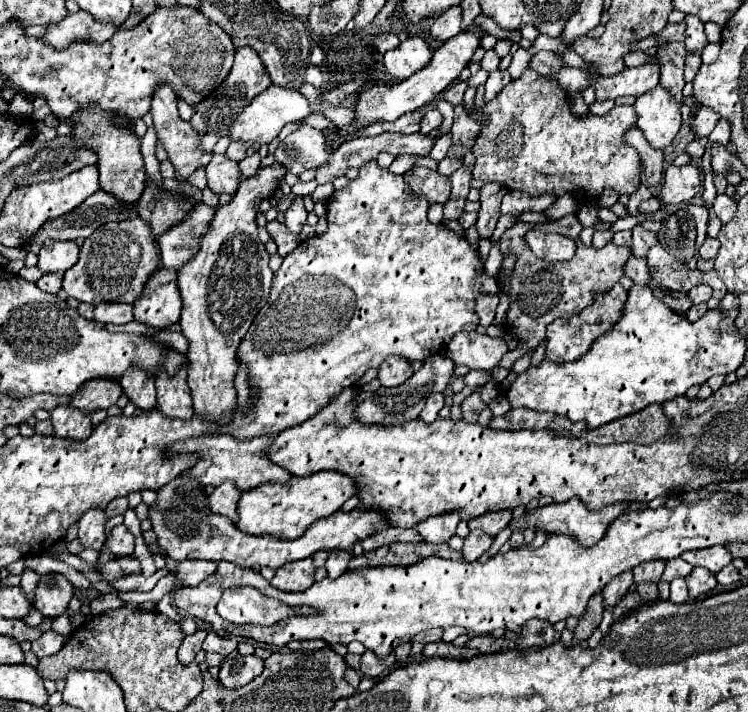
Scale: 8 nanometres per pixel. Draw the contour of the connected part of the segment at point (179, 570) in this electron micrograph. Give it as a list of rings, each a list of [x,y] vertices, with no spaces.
[[[184,560],[184,562],[178,562],[174,576],[182,586],[196,586],[204,578],[208,578],[208,574],[212,574],[214,570],[216,570],[216,562]]]

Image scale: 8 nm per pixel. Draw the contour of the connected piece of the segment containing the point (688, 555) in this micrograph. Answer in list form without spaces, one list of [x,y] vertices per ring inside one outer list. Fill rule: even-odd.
[[[712,546],[712,548],[704,548],[704,550],[688,550],[680,558],[684,558],[692,566],[704,566],[710,572],[722,570],[732,560],[726,546]]]

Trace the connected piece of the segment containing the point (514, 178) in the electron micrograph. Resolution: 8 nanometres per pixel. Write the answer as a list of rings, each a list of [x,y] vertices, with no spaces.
[[[526,70],[520,78],[506,84],[496,98],[488,100],[480,108],[472,108],[468,114],[480,124],[480,134],[472,146],[452,144],[448,150],[450,158],[464,158],[468,152],[476,156],[474,178],[480,182],[500,182],[508,190],[520,190],[528,196],[574,192],[582,198],[598,198],[604,188],[616,192],[632,194],[640,184],[640,156],[638,152],[624,142],[624,132],[628,126],[636,124],[634,106],[614,106],[606,116],[574,116],[570,112],[568,94],[554,80]]]

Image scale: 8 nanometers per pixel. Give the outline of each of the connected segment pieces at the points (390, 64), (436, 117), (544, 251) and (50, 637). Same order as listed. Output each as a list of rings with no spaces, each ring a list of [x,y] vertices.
[[[410,36],[398,48],[384,54],[384,68],[396,80],[406,80],[416,70],[424,68],[432,58],[428,42],[420,36]]]
[[[432,108],[432,110],[426,110],[426,112],[424,112],[424,116],[422,116],[420,132],[422,132],[422,134],[428,134],[428,132],[436,130],[440,124],[442,124],[442,114],[440,114],[436,108]]]
[[[528,232],[526,234],[526,244],[530,250],[546,260],[546,262],[556,262],[556,260],[570,260],[576,254],[576,240],[560,234],[546,234],[546,232]]]
[[[48,630],[48,632],[44,632],[36,642],[32,642],[32,652],[34,652],[38,658],[44,658],[44,656],[56,654],[56,652],[62,648],[62,644],[64,644],[64,636]]]

